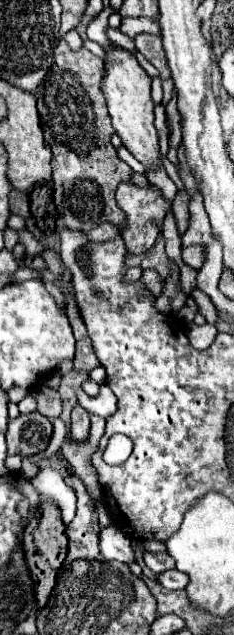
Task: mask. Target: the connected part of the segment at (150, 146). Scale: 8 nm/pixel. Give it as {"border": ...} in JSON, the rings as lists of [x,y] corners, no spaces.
{"border":[[[124,49],[106,51],[106,77],[102,81],[102,91],[108,101],[108,111],[112,117],[112,127],[120,135],[122,145],[146,167],[162,169],[162,153],[158,145],[158,131],[154,127],[154,101],[150,97],[152,77],[138,65],[138,61]]]}

